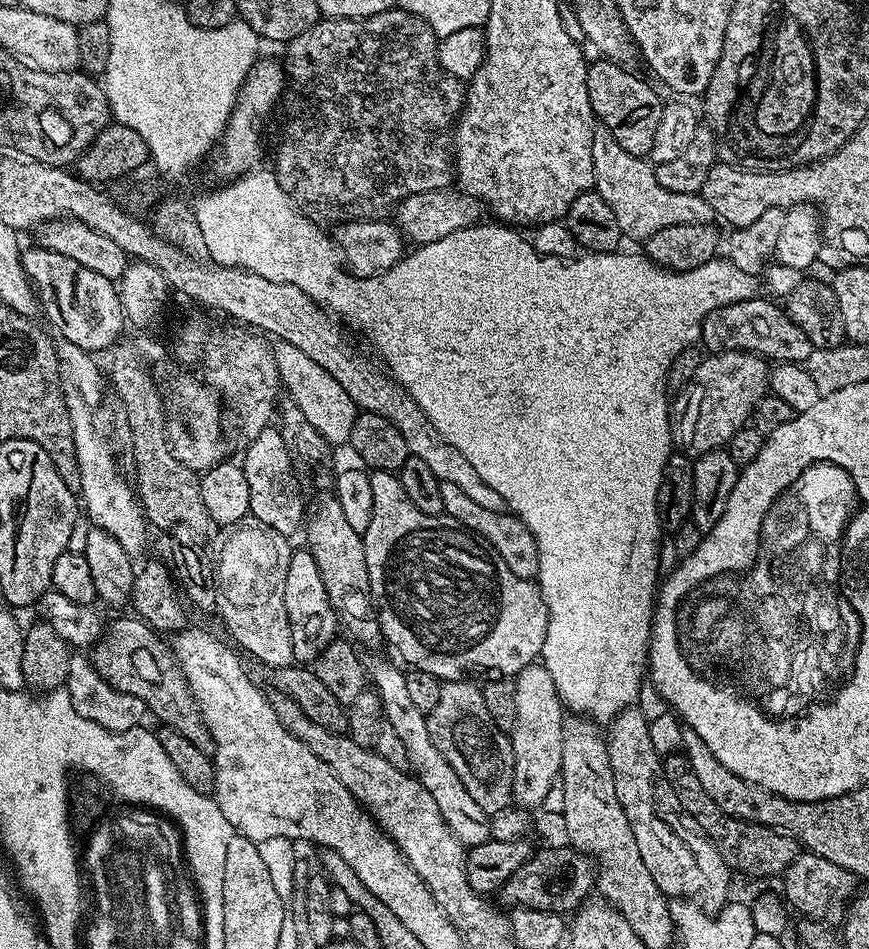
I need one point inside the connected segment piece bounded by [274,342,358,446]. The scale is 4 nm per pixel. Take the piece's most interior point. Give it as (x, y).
(324, 404)

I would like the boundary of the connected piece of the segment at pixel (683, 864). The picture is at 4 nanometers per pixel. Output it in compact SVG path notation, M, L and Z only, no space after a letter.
M631 707L620 712L606 734L611 772L614 774L615 796L622 806L650 878L669 898L687 898L705 912L715 914L729 903L727 862L718 854L707 836L701 834L680 811L678 798L664 777L662 758L650 742L647 715Z

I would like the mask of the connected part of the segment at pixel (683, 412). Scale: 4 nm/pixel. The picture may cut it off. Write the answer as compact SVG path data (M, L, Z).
M712 352L701 359L694 378L682 393L684 400L675 401L674 423L672 425L672 438L675 447L681 453L695 458L706 454L715 448L724 448L738 434L740 428L749 423L750 417L756 411L756 403L762 397L769 395L768 386L769 365L763 356L755 356L752 352Z

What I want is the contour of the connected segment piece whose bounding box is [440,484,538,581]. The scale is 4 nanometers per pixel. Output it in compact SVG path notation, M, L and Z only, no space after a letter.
M441 484L440 489L442 490L444 515L449 520L459 524L461 528L467 528L488 547L494 549L502 558L502 562L506 562L506 566L510 566L510 570L515 576L523 580L536 580L538 574L536 536L530 534L528 527L517 516L504 510L498 512L486 510L484 506L478 506L478 502L472 502L462 490L458 490L458 486L453 484Z

